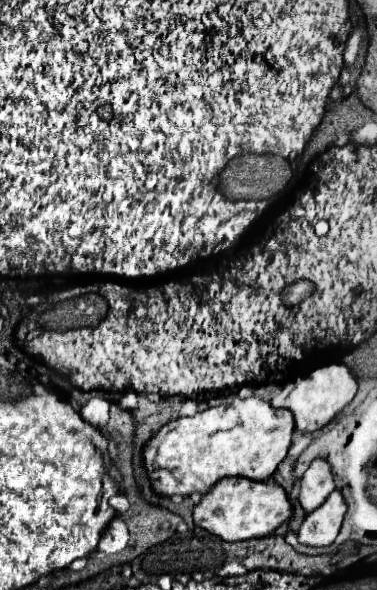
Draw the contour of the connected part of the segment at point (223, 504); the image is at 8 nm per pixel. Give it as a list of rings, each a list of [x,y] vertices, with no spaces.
[[[222,478],[212,486],[210,492],[202,496],[202,500],[194,506],[194,524],[220,540],[226,542],[242,542],[250,538],[262,538],[272,534],[282,522],[286,522],[292,514],[292,506],[286,498],[284,488],[274,482],[256,482],[248,478]]]

